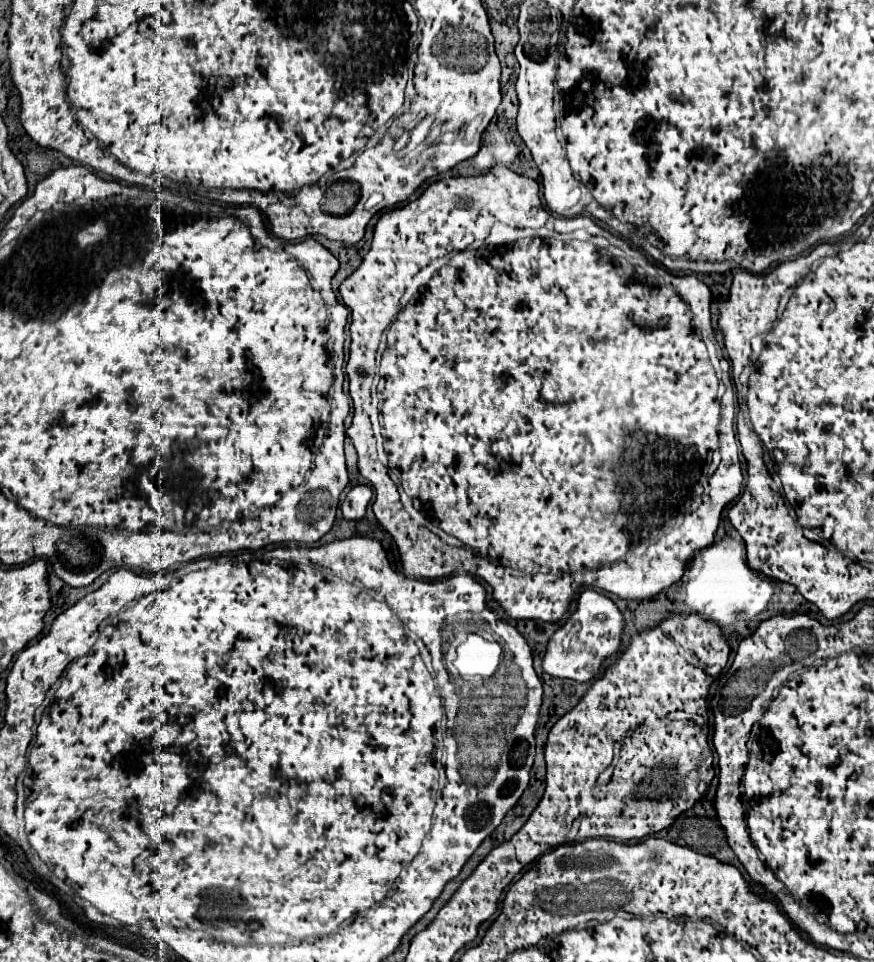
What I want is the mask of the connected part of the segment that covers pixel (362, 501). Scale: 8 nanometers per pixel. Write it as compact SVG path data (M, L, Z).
M354 486L342 502L342 514L346 520L360 520L366 514L366 506L372 498L368 486Z

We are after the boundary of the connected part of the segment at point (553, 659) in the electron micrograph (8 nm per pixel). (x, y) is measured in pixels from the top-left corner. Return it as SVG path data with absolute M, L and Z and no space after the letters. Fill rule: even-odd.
M588 588L578 596L576 612L550 638L542 666L552 676L570 678L576 682L588 682L600 672L602 664L608 658L618 654L624 628L626 628L626 622L618 606L608 596Z

